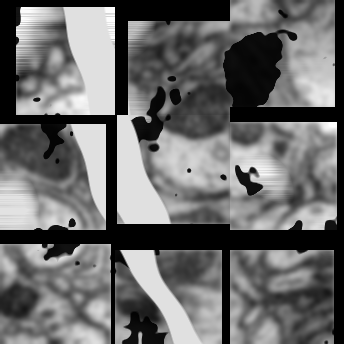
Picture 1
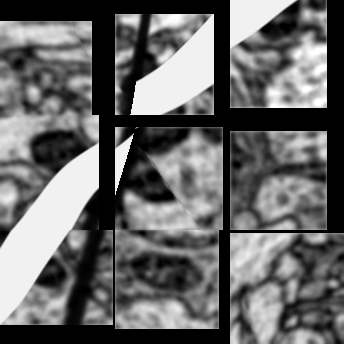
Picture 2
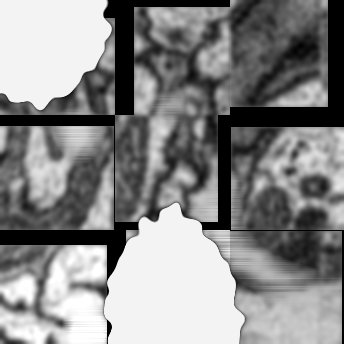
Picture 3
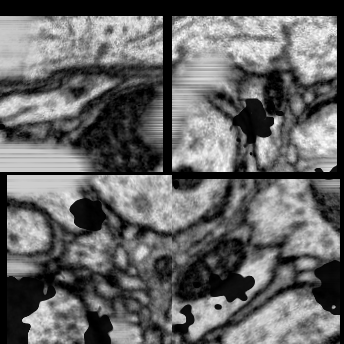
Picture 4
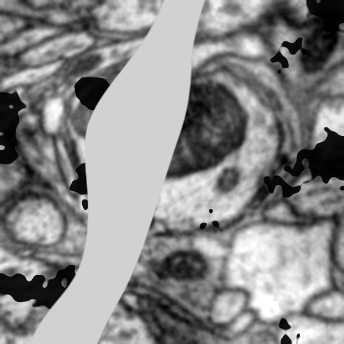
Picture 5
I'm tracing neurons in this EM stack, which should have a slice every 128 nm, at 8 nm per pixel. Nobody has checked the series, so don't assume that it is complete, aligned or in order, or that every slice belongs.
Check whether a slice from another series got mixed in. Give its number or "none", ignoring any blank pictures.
3

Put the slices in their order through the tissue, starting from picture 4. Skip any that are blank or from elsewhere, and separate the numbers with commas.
4, 5, 2, 1

